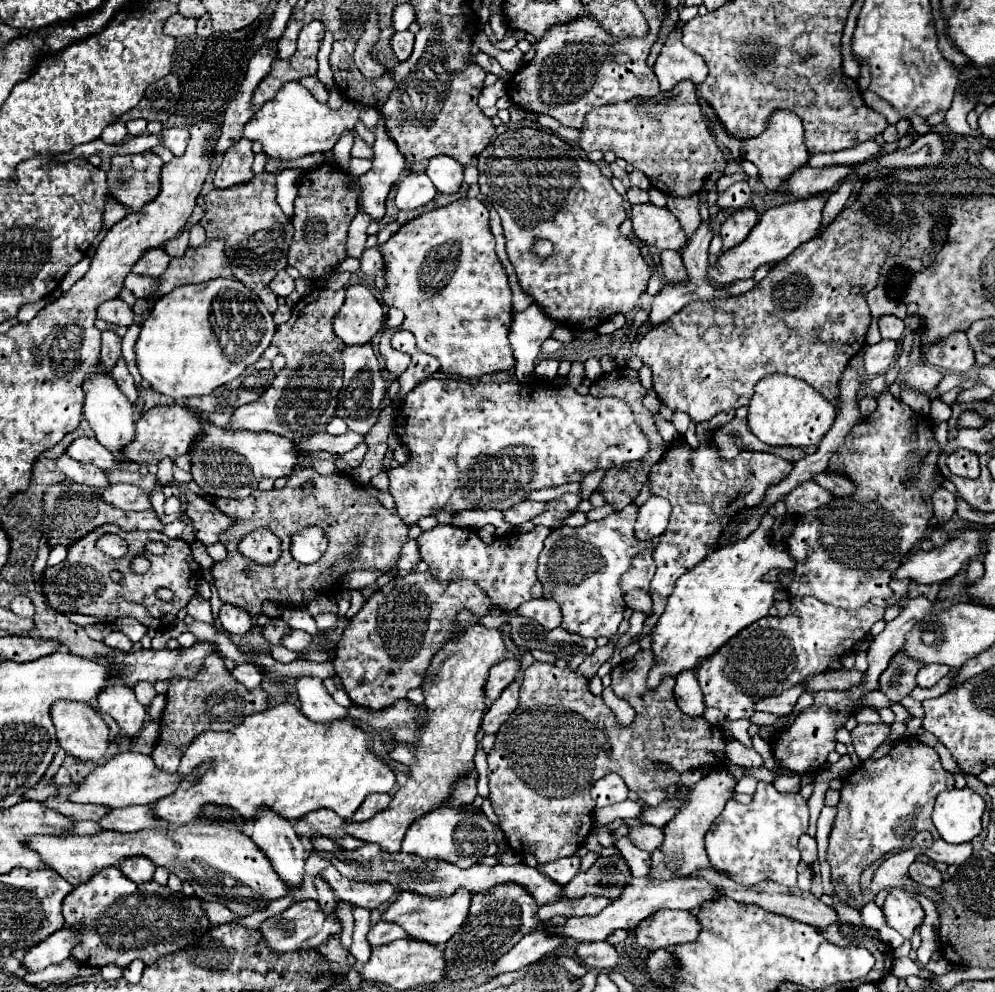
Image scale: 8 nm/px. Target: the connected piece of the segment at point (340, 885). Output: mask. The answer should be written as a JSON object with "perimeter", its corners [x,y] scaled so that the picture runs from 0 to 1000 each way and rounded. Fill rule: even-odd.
{"perimeter":[[[328,874],[322,884],[334,892],[334,898],[338,898],[338,904],[344,908],[350,908],[354,912],[378,916],[384,910],[398,904],[398,896],[392,890],[360,890],[350,884],[344,884],[336,874]]]}

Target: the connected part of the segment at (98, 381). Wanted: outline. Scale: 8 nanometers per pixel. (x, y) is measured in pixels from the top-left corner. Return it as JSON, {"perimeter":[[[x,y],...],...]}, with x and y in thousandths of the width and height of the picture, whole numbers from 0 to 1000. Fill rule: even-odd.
{"perimeter":[[[94,376],[86,386],[84,386],[84,396],[86,396],[86,406],[84,406],[84,420],[90,426],[92,434],[96,436],[96,443],[101,449],[105,449],[109,455],[113,455],[115,463],[119,467],[129,467],[131,463],[121,457],[125,449],[133,447],[135,443],[135,410],[133,406],[125,400],[125,396],[119,392],[115,386],[113,378],[107,376]]]}

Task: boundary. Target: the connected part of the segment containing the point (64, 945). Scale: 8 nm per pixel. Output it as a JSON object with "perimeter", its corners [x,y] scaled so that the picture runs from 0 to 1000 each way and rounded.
{"perimeter":[[[60,936],[52,945],[44,947],[40,953],[28,957],[22,967],[22,975],[34,981],[46,977],[52,971],[62,971],[70,965],[70,959],[76,953],[76,949],[80,949],[80,943],[76,939]]]}

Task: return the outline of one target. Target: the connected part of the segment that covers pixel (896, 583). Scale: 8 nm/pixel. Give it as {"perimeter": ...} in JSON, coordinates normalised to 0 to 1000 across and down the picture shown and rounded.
{"perimeter":[[[895,584],[893,590],[899,599],[896,603],[890,605],[891,610],[892,611],[905,610],[905,605],[911,599],[914,589],[915,589],[914,584],[909,585]]]}

